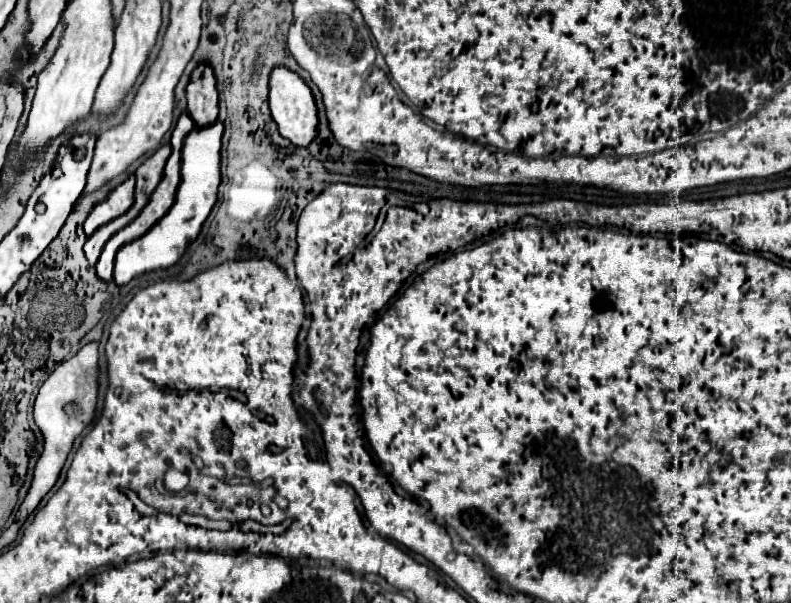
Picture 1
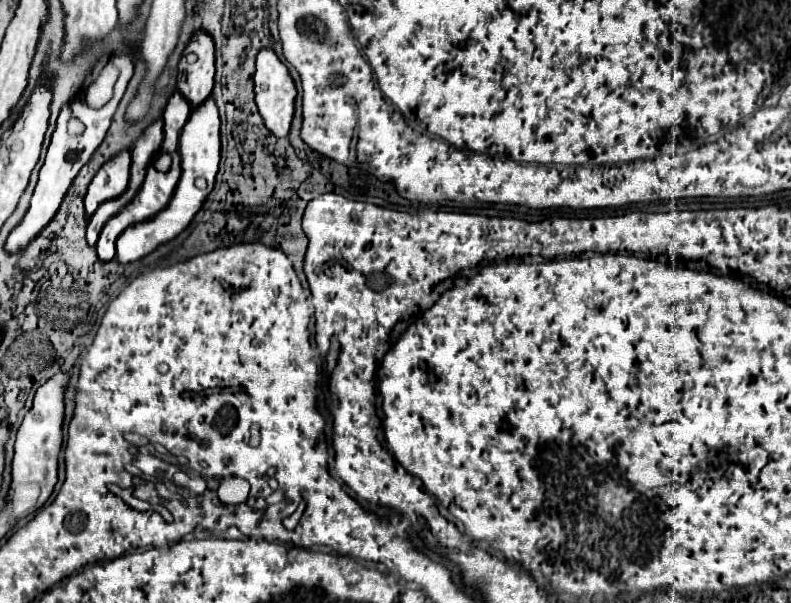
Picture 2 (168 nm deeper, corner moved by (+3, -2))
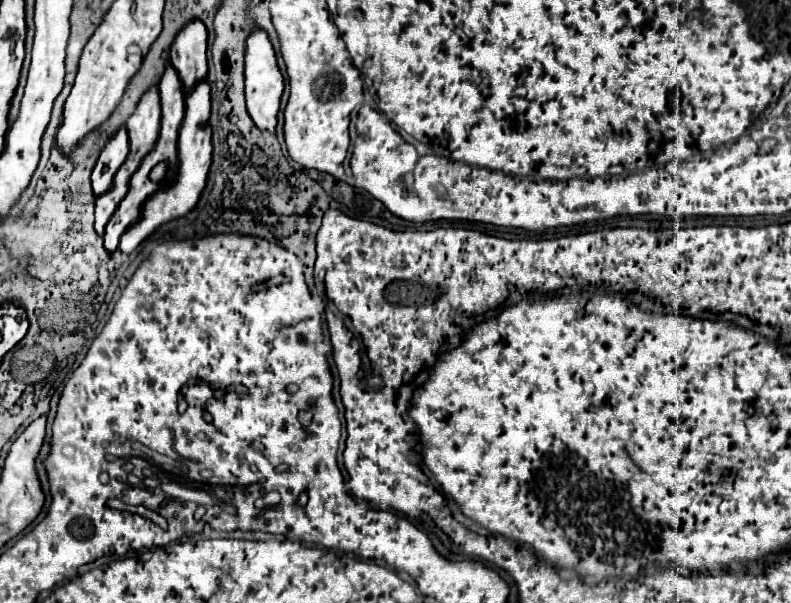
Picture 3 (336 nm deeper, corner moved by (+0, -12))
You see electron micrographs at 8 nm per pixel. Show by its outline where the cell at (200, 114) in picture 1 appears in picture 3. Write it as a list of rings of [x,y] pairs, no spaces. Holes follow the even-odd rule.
[[[201,21],[189,23],[171,47],[171,65],[181,77],[185,93],[201,81],[207,81],[207,27]]]

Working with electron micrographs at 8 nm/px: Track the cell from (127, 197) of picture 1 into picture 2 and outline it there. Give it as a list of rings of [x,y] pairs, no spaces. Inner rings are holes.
[[[120,151],[110,161],[106,161],[106,165],[102,165],[102,169],[98,169],[98,173],[94,175],[94,181],[90,181],[84,201],[86,215],[90,217],[98,209],[98,205],[102,205],[102,201],[118,197],[126,189],[128,177],[130,177],[130,153]]]

